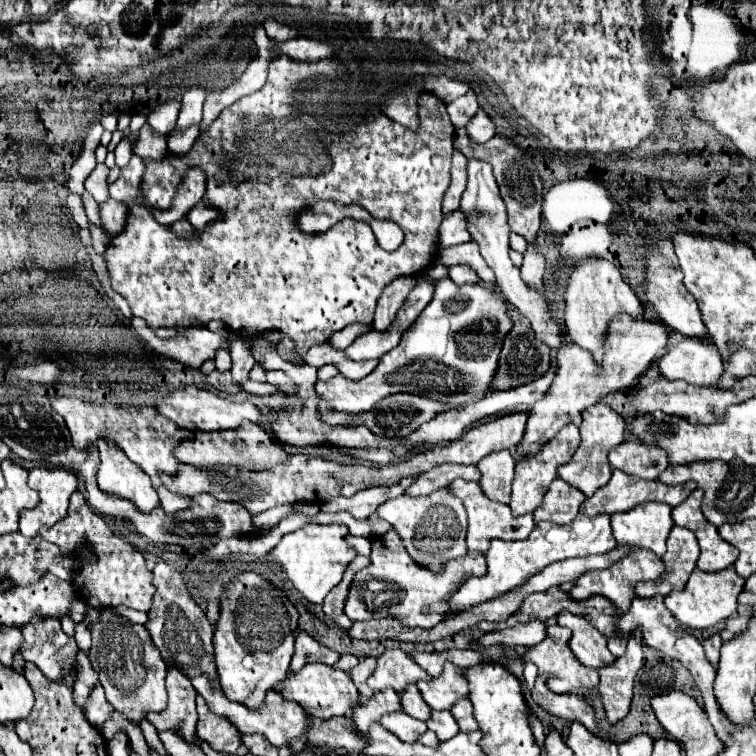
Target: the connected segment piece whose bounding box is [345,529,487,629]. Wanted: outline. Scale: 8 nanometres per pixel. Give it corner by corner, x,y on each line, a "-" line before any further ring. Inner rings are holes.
391,529
387,535
373,539
371,565
355,575
345,603
345,613
353,621
395,617
405,627
431,629
439,621
445,621
445,617
451,613
451,609
447,609
451,593
455,593
455,589
459,589
459,585
463,585
463,581
469,577
483,573
487,573
487,565
481,553
471,553
457,561
449,561
443,573
433,573
409,557
401,537

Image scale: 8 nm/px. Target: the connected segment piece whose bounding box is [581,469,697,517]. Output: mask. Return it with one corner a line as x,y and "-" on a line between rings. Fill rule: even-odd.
615,469
611,481
609,481
605,487
597,489
589,499
583,501
581,511
583,511
585,515
591,515
591,517
595,517
595,515
599,515
599,513
609,513
609,515
613,515
613,513
623,513
623,511
627,511
627,509
633,509
635,505
645,503
645,501
659,501
659,503
667,503
667,505
675,507
675,505
683,503
695,487
697,487
695,483
665,485
665,483
661,483
659,479
653,479
653,481
649,481
649,479
639,479
639,477
631,477
631,475
627,475
627,473
619,471
619,469

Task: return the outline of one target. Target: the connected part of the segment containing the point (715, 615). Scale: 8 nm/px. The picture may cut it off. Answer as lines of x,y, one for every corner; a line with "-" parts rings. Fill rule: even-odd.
733,565
717,573
705,573
701,569
695,569
687,581
687,587
683,591
673,591
665,599
665,605
683,627
707,629
737,613
737,595
743,591
743,585
745,579
737,575

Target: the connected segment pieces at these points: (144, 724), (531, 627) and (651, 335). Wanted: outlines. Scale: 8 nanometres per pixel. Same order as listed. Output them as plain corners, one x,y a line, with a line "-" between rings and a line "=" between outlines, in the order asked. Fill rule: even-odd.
143,717
143,721
139,721
139,727
141,727
141,731
143,731
143,735
145,735
145,741
151,745
151,747
155,747
157,749
157,753
161,753
161,755
165,755
165,749
163,749
163,743
159,741
159,737
157,737
157,729
=
529,621
529,623
519,623
511,629
503,631
491,631
485,633
479,643
489,647
489,645
503,645
503,647
519,647
519,645
537,645
547,637
547,625
545,621
=
631,315
613,317
607,337
605,337
605,353
603,353
601,363
597,363
593,355
587,353
587,349
579,349
579,345
573,345
573,341
567,339
557,351
559,369
551,387
547,389
543,399
535,403
535,407
529,413
525,437
517,447
515,459
537,453
541,445
545,445
551,437
555,437
555,433
563,425
567,423
579,425
583,409
589,405
595,405
607,393
631,387
635,379
649,369
655,357
665,351
669,337
671,337
671,329
659,319
631,317

